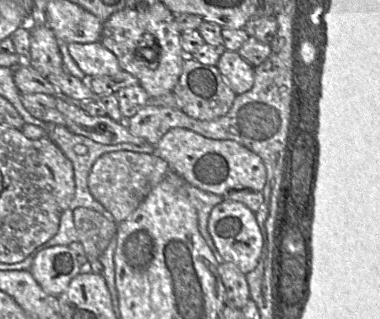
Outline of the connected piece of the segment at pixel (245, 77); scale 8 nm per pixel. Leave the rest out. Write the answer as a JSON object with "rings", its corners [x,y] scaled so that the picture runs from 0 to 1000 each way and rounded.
{"rings":[[[587,160],[571,213],[621,298],[639,295],[666,273],[668,210],[624,160]]]}

